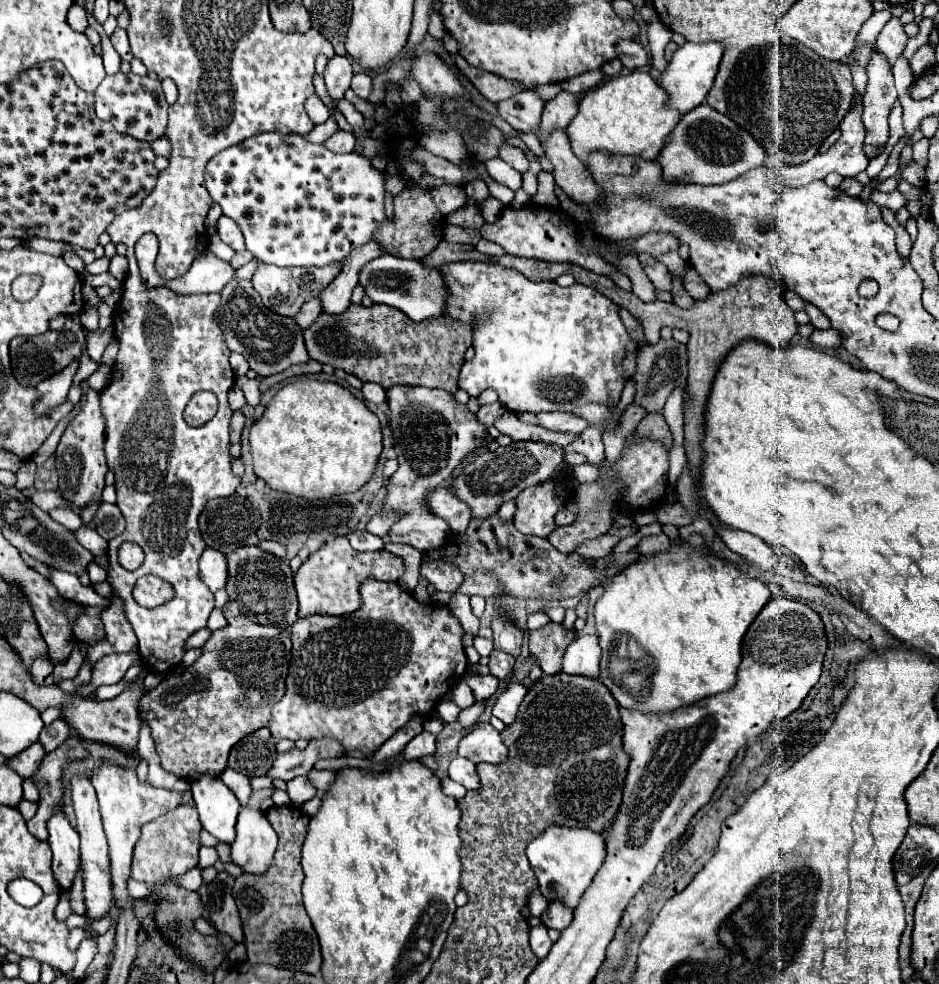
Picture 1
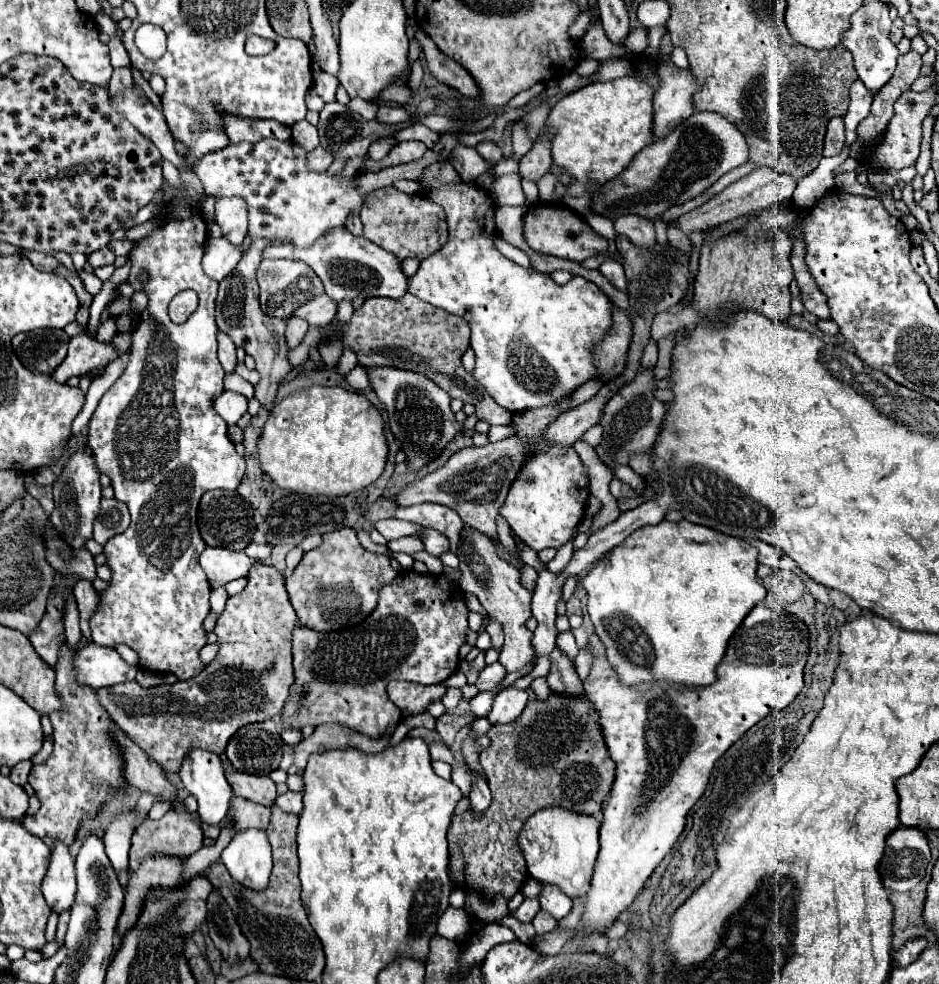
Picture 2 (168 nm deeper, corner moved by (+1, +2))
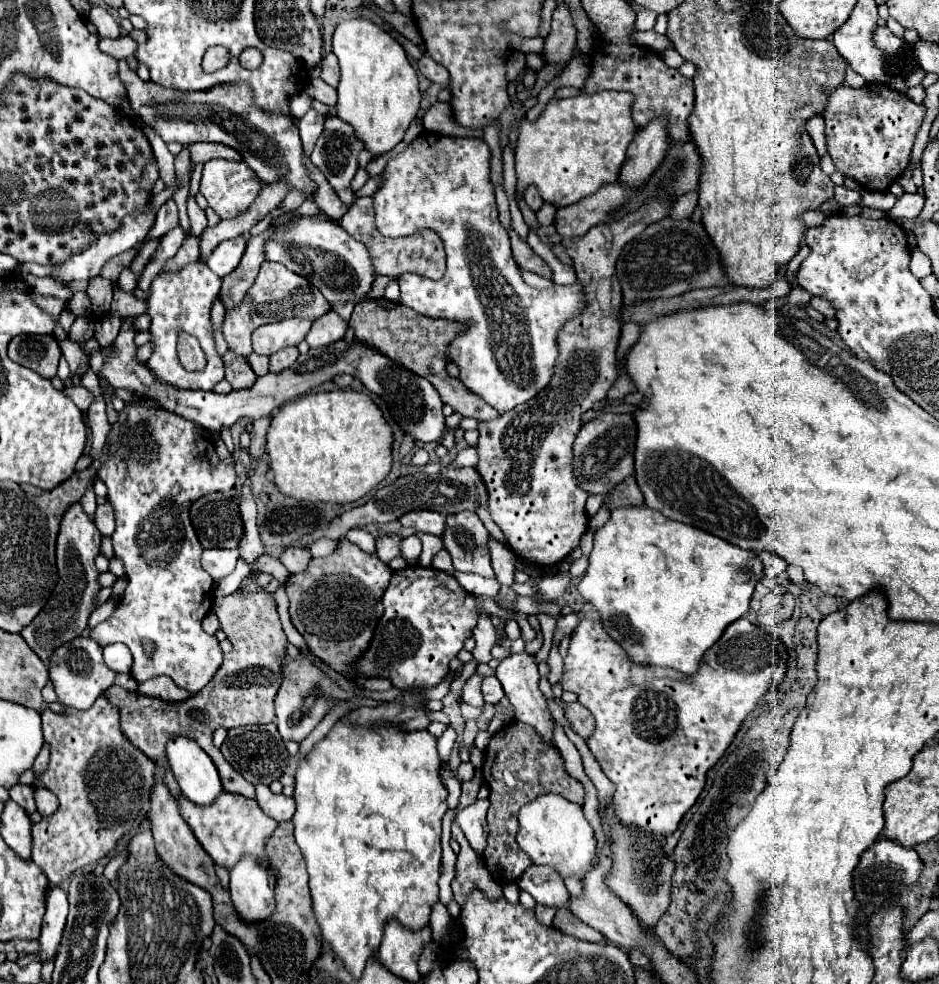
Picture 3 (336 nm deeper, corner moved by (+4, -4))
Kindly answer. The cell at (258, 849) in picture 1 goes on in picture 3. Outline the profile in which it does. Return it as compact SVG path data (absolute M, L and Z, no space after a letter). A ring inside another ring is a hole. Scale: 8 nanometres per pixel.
M243 855L239 859L239 863L229 869L229 875L231 875L231 883L229 883L231 901L237 909L237 913L245 921L263 921L265 917L269 917L273 913L275 897L273 897L273 889L269 885L269 873L267 873L267 869L263 869L259 859L255 859L255 855Z

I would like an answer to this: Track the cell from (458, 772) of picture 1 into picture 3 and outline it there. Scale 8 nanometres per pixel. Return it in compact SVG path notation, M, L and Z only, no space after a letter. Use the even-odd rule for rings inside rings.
M479 799L473 805L467 805L465 809L461 809L455 817L457 825L461 827L461 831L465 833L467 841L471 843L471 847L481 853L485 849L485 841L487 841L487 819L485 813L489 809L489 801L487 799Z

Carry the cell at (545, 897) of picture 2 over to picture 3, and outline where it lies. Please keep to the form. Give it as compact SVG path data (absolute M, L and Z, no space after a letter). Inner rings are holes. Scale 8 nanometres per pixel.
M531 865L517 881L519 889L527 891L539 905L563 909L569 903L569 891L563 879L545 865Z

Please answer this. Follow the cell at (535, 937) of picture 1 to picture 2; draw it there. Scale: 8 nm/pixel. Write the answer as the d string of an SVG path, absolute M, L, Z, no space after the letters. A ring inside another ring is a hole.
M538 911L538 913L536 913L536 917L532 919L532 925L534 925L534 929L536 929L536 933L538 933L538 935L544 935L544 933L548 933L548 931L556 929L558 921L556 921L550 913L546 913L546 911Z

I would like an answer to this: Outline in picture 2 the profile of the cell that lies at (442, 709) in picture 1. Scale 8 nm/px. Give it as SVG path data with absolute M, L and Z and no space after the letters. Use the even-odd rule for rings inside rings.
M448 689L448 691L444 693L444 697L442 697L442 703L446 705L448 711L452 711L452 709L458 705L460 699L462 699L462 691L460 691L460 689Z

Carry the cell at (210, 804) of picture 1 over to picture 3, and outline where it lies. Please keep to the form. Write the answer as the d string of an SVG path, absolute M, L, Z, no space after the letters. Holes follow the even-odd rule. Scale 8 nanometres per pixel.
M175 737L167 743L167 759L183 795L197 805L211 805L223 791L217 767L191 739Z

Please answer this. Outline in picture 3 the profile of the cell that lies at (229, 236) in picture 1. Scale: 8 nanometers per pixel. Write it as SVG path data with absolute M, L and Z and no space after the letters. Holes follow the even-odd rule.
M211 159L205 163L203 179L201 179L201 193L209 201L209 207L221 217L221 219L235 219L247 207L255 201L259 193L259 181L255 173L247 167L247 163L231 163L225 159Z

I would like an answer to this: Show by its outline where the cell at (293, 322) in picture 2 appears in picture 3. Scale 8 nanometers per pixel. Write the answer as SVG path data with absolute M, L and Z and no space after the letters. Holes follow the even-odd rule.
M283 347L283 349L279 349L275 355L271 355L271 373L281 373L289 365L293 365L297 357L299 357L297 347Z

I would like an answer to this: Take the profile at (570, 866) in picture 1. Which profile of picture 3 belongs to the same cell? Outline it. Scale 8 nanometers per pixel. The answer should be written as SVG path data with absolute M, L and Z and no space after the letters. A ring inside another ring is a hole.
M543 795L527 803L519 811L519 833L517 843L525 855L533 861L533 865L551 865L563 879L577 877L579 881L585 879L587 871L595 867L597 857L597 839L593 827L583 815L583 807L563 799L561 795Z

